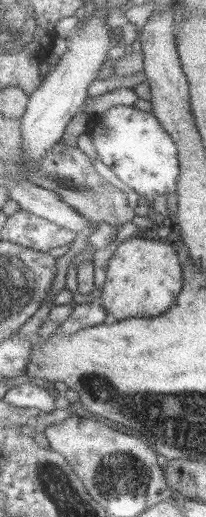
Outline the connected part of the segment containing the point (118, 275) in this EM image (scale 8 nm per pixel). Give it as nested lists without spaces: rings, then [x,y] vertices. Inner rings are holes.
[[[143,235],[132,236],[114,247],[106,273],[106,281],[102,288],[102,300],[106,310],[118,320],[133,318],[152,318],[170,310],[185,286],[185,268],[176,244],[165,240],[144,239]]]

